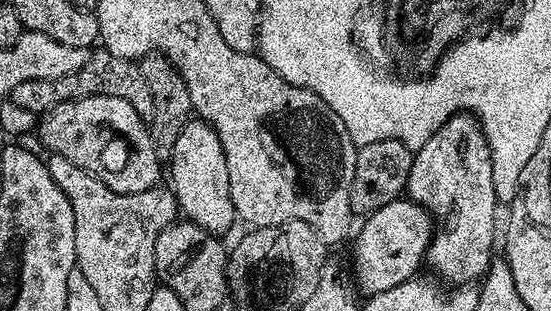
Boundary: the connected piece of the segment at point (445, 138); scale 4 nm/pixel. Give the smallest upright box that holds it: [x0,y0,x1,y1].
[407,113,498,287]

